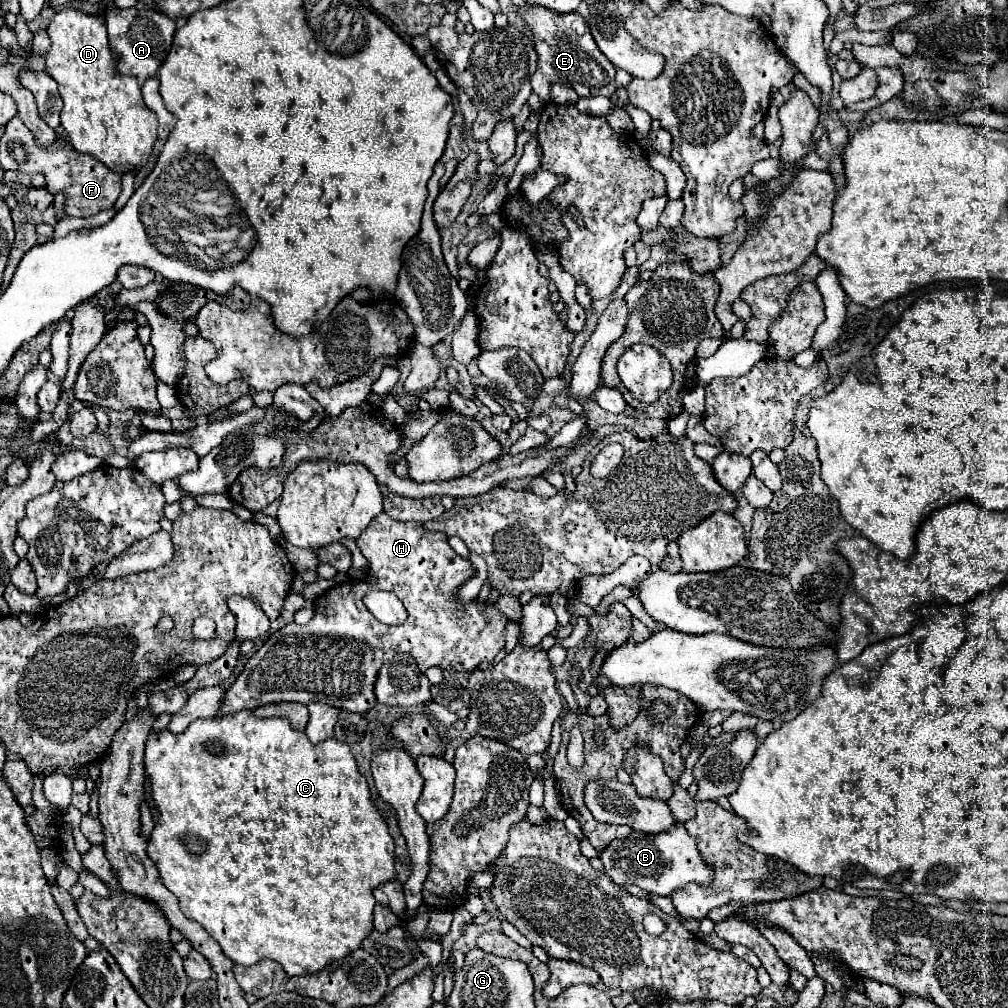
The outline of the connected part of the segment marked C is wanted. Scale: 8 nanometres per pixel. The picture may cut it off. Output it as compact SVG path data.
M239 711L235 715L221 715L221 717L213 717L213 719L197 719L193 721L183 733L175 735L171 733L169 729L163 729L159 733L151 733L149 739L147 739L147 747L145 747L145 773L147 773L147 779L151 783L151 799L155 801L155 807L159 811L159 817L157 817L157 823L151 831L151 839L149 839L149 845L147 845L147 855L149 859L157 865L159 869L159 877L163 877L163 885L179 899L179 905L181 905L181 911L185 917L197 921L203 925L203 929L221 945L223 953L233 961L233 963L239 963L239 965L253 965L257 963L259 959L271 959L271 961L277 961L283 971L289 975L289 977L299 977L299 975L305 975L305 973L317 973L321 971L325 965L329 965L329 961L335 961L335 959L341 959L345 955L349 955L351 951L355 951L361 941L369 935L369 931L373 929L373 907L375 907L375 897L373 897L373 889L379 885L379 883L385 883L389 879L395 877L395 869L393 869L393 839L389 837L389 829L383 821L383 817L379 815L379 811L375 809L373 801L371 801L371 793L369 793L369 787L367 787L367 781L363 775L359 775L357 771L357 765L355 765L355 759L349 751L349 745L337 741L337 739L327 739L323 743L317 743L317 745L311 745L307 735L303 731L295 731L291 729L289 721L285 721L285 717L273 717L273 719L259 719L259 717L253 717L251 711Z

